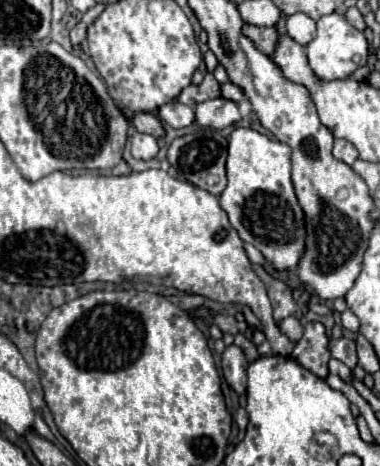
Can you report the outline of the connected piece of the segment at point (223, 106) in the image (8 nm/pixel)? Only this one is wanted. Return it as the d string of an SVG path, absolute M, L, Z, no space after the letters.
M224 98L200 102L194 108L194 116L196 116L194 122L198 122L200 126L216 128L216 130L232 126L232 124L236 124L240 120L240 112L238 112L236 102L224 100Z

